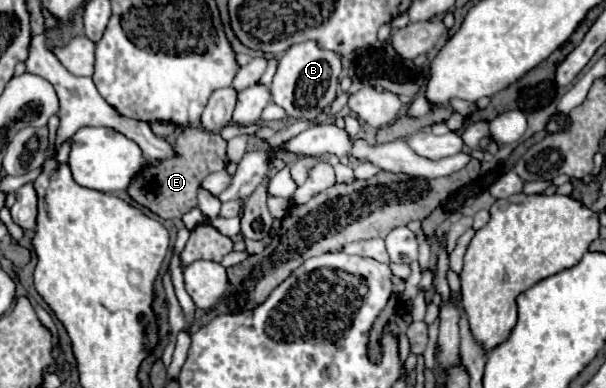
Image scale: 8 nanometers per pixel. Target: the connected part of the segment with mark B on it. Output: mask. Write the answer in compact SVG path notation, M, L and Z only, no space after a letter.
M303 42L291 46L277 64L277 72L271 82L271 98L295 120L317 120L327 106L335 100L341 74L341 58L329 50L321 50L315 42Z

